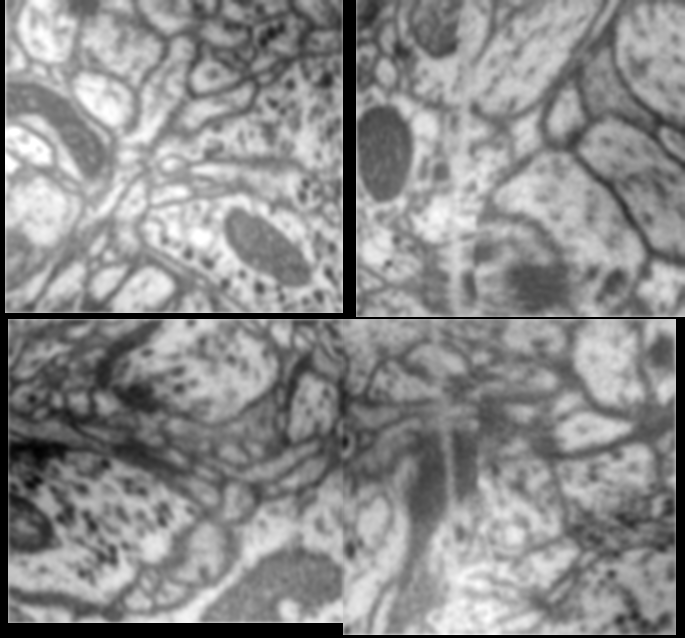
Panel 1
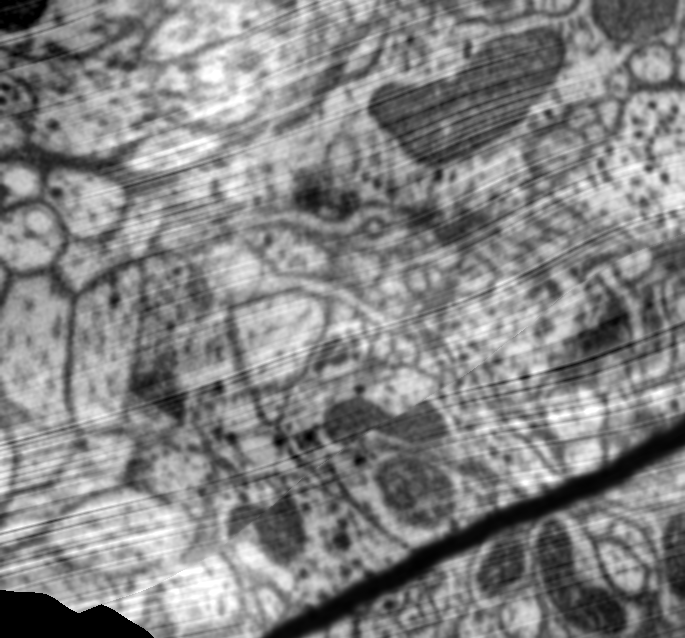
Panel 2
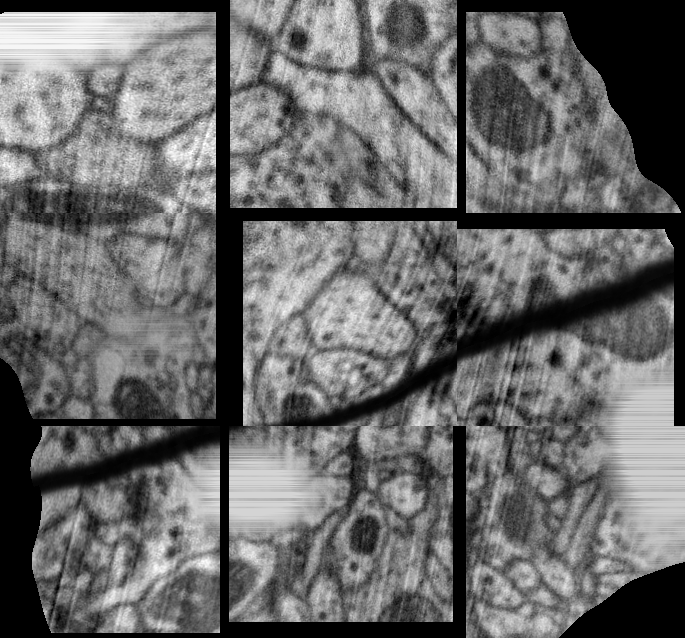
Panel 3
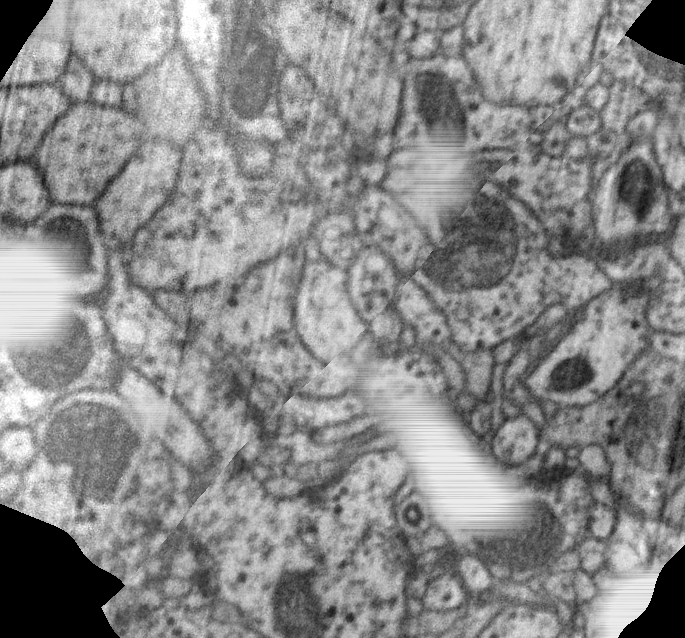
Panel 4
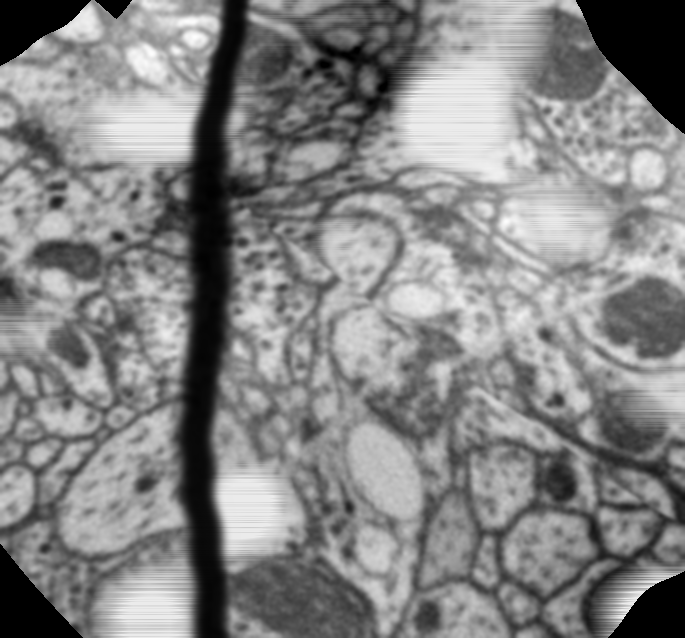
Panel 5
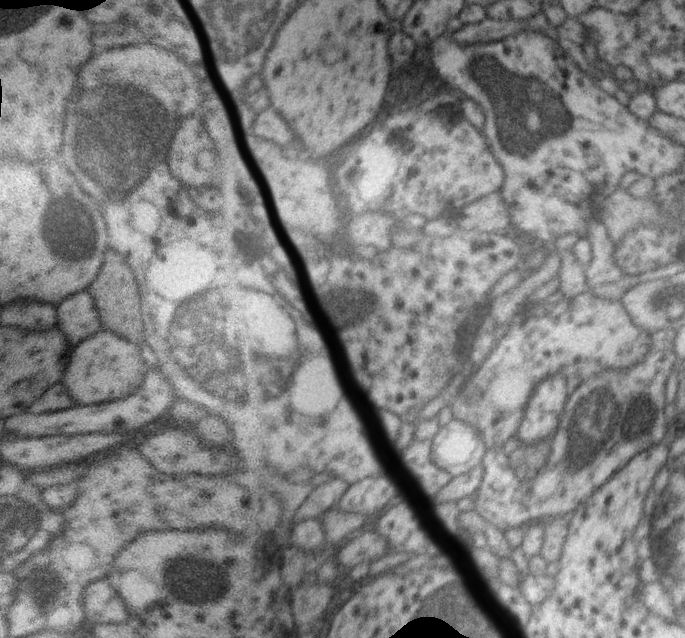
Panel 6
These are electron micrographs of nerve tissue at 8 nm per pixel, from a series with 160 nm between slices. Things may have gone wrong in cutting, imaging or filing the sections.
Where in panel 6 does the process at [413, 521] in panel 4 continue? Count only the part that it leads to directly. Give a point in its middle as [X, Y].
[455, 446]

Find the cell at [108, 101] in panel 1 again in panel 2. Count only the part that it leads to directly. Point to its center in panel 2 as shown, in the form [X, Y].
[522, 615]

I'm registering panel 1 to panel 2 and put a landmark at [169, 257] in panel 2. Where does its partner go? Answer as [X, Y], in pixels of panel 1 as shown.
[511, 338]

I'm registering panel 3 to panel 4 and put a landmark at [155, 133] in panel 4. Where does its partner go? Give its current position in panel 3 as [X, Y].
[180, 132]

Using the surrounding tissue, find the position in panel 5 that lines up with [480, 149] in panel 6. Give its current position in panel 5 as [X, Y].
[134, 295]

